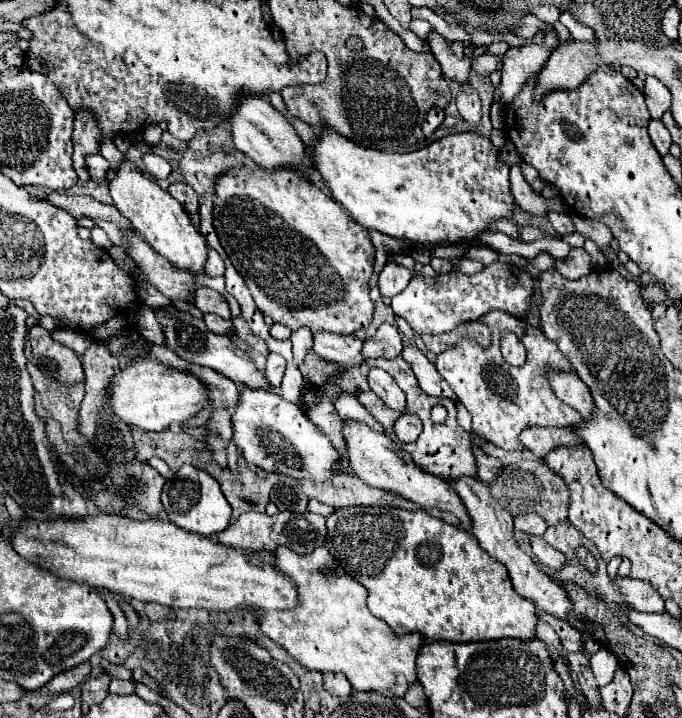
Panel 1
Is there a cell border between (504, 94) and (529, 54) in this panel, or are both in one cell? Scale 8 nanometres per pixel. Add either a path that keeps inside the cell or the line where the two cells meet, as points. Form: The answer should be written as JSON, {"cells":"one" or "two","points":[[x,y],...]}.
{"cells":"one","points":[[517,68]]}

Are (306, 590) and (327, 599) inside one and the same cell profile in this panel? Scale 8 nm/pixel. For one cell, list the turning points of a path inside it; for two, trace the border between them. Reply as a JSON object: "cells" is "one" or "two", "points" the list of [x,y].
{"cells":"one","points":[[318,592]]}

